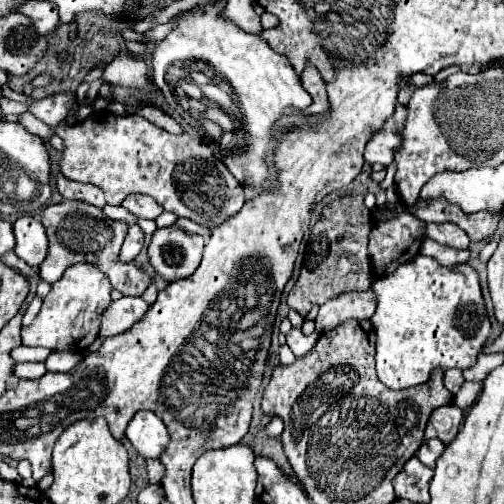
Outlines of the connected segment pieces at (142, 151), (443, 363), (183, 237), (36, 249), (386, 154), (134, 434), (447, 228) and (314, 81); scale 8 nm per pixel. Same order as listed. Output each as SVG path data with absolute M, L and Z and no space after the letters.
M96 111L84 121L76 125L58 125L49 127L31 113L19 115L20 123L32 134L49 139L57 135L64 141L64 151L60 157L60 173L78 183L92 183L104 191L104 199L108 205L120 205L130 193L144 193L154 197L166 211L176 213L178 217L186 217L198 225L208 229L224 223L230 215L236 215L244 205L244 187L232 177L228 167L220 157L216 157L214 149L206 145L200 137L194 135L170 135L158 125L150 123L140 115L118 117L110 111Z
M416 255L414 261L402 263L394 275L378 279L372 287L378 297L376 313L370 319L376 331L376 373L386 387L408 389L426 383L434 367L468 369L476 363L476 355L490 335L490 321L486 315L478 275L470 265L460 263L444 267L434 259Z
M178 225L156 229L152 235L148 255L152 267L166 279L178 281L190 277L202 259L204 241L198 235L182 231Z
M24 215L14 221L16 247L14 253L24 259L30 267L38 267L48 253L48 239L42 223L30 215Z
M396 107L394 115L386 119L382 129L376 135L370 135L366 143L366 151L364 151L364 161L368 165L374 165L374 163L390 165L392 163L394 149L400 145L398 131L404 127L404 119L406 119L406 107Z
M138 411L126 427L126 439L142 457L160 457L170 441L164 423L152 411Z
M426 223L426 239L454 249L468 249L470 245L468 235L454 223Z
M306 67L306 71L300 75L300 81L304 85L304 89L310 93L312 97L312 105L306 109L304 115L318 115L318 113L326 113L328 111L328 101L326 101L326 87L324 81L320 77L320 73L316 71L316 67Z

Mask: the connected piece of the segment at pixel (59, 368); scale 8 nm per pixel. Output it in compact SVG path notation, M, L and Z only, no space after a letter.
M52 351L46 359L46 369L50 373L66 373L82 360L79 351Z

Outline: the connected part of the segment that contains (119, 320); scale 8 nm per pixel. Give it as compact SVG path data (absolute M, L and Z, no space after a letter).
M122 297L118 301L112 301L106 311L102 311L102 323L100 323L100 337L114 337L118 333L126 333L142 315L148 311L148 303L144 303L140 297Z

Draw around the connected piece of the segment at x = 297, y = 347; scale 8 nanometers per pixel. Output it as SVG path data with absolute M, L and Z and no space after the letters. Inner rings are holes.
M290 329L290 333L286 335L286 343L296 357L304 357L316 345L316 341L318 341L318 331L314 331L312 335L304 335L300 329Z

